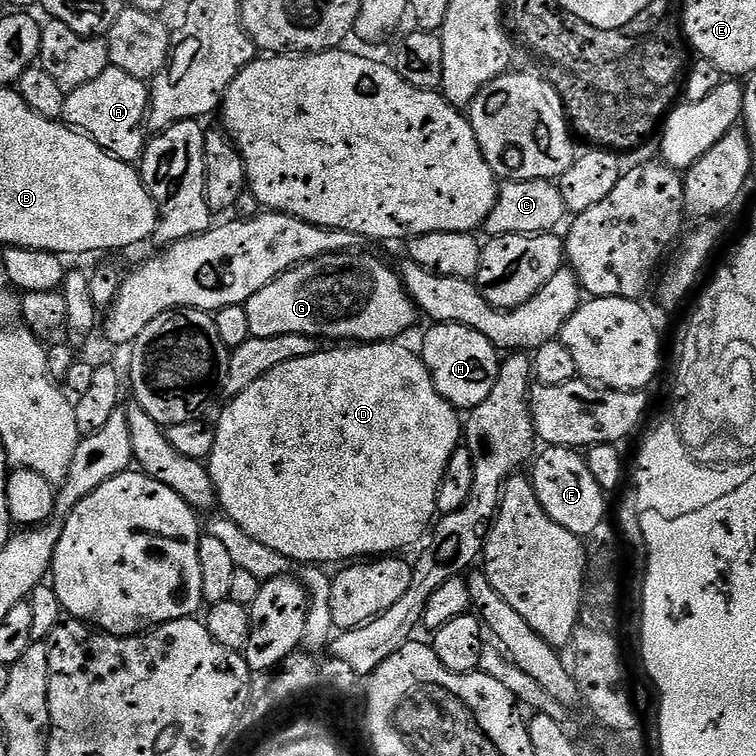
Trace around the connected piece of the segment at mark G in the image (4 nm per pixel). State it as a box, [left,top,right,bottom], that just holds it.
[244,251,418,344]

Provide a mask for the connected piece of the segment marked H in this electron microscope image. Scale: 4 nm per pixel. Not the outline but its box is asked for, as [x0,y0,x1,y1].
[418,323,502,410]

